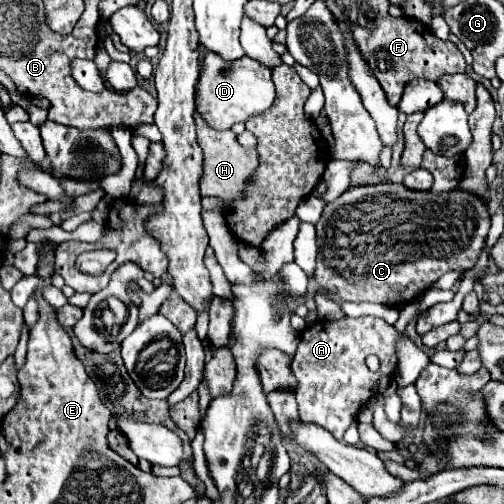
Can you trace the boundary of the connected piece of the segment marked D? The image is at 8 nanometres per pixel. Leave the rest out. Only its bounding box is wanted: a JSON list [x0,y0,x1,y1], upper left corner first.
[196,52,274,130]

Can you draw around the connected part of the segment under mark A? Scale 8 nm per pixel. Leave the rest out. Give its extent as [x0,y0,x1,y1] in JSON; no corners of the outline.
[292,316,400,440]

